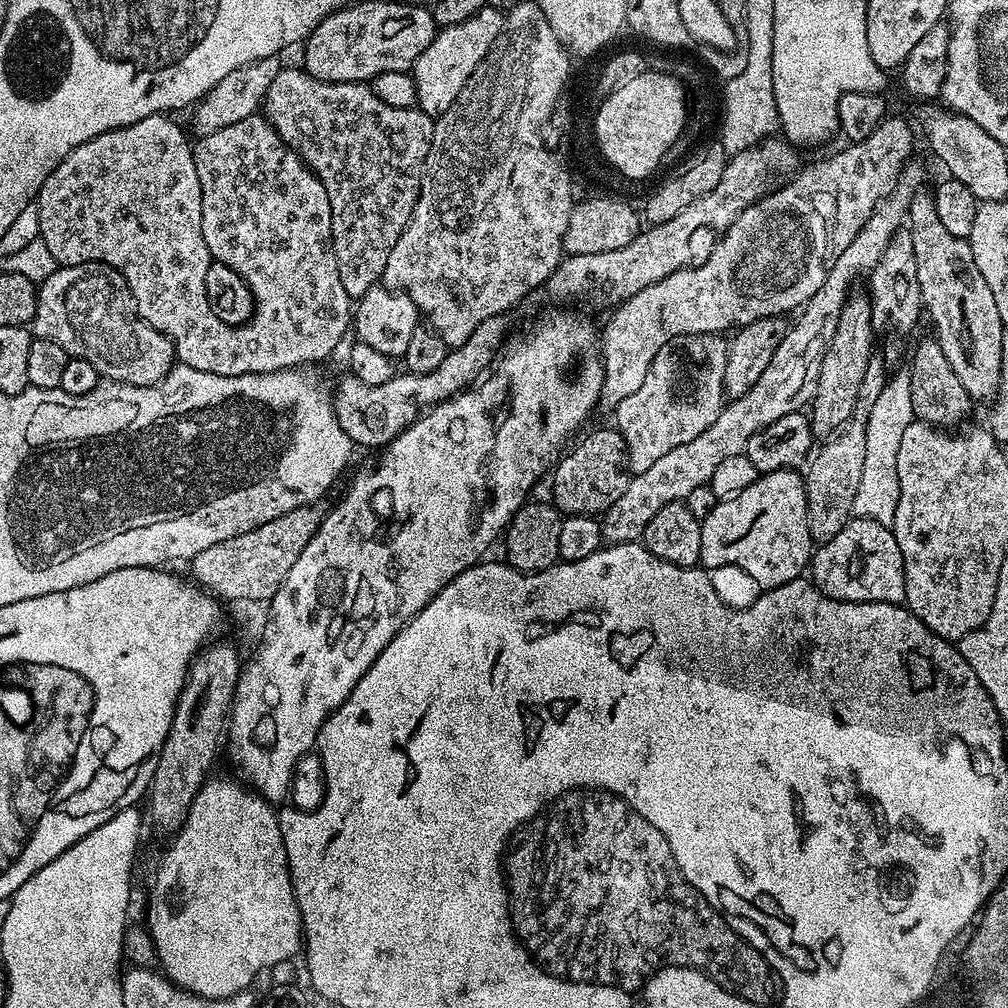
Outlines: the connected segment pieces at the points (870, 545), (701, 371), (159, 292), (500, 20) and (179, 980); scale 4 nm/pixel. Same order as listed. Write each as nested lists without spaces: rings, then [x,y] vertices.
[[[852,518],[834,538],[821,543],[810,561],[810,580],[831,600],[904,604],[904,563],[896,535],[887,524]]]
[[[676,336],[666,342],[666,346],[658,350],[654,362],[650,362],[650,370],[646,370],[642,386],[638,386],[630,398],[622,398],[614,410],[615,427],[624,439],[626,464],[633,473],[650,470],[650,466],[654,466],[662,454],[670,454],[674,446],[698,438],[698,434],[709,428],[724,409],[726,362],[717,358],[688,360],[684,364],[684,347],[687,344],[690,340],[686,336]]]
[[[168,114],[147,116],[138,122],[127,124],[124,128],[115,128],[82,142],[82,146],[75,148],[49,174],[44,185],[40,187],[40,195],[36,197],[35,204],[38,206],[40,223],[39,239],[44,240],[57,265],[71,266],[99,262],[121,273],[126,281],[136,315],[172,341],[176,349],[176,360],[179,363],[200,370],[200,364],[232,364],[232,360],[236,360],[236,344],[232,344],[232,336],[240,336],[240,332],[228,332],[228,324],[222,322],[222,318],[218,318],[218,314],[210,310],[210,302],[206,302],[206,270],[210,270],[214,261],[206,246],[206,238],[202,238],[202,186],[198,182],[198,170],[194,166],[192,157],[193,145],[186,132],[184,137],[183,130],[171,120],[172,118]]]
[[[485,6],[470,18],[466,18],[466,22],[437,31],[430,46],[422,50],[422,54],[410,69],[416,90],[416,104],[421,112],[435,118],[452,105],[462,86],[466,86],[470,74],[474,74],[476,67],[491,54],[496,40],[504,33],[505,19],[505,13],[501,9]]]
[[[205,780],[186,822],[171,837],[172,845],[161,854],[148,892],[148,932],[163,975],[177,988],[208,999],[224,999],[251,989],[259,972],[267,973],[276,963],[291,961],[302,948],[300,911],[288,873],[277,809],[259,792],[240,784]]]

